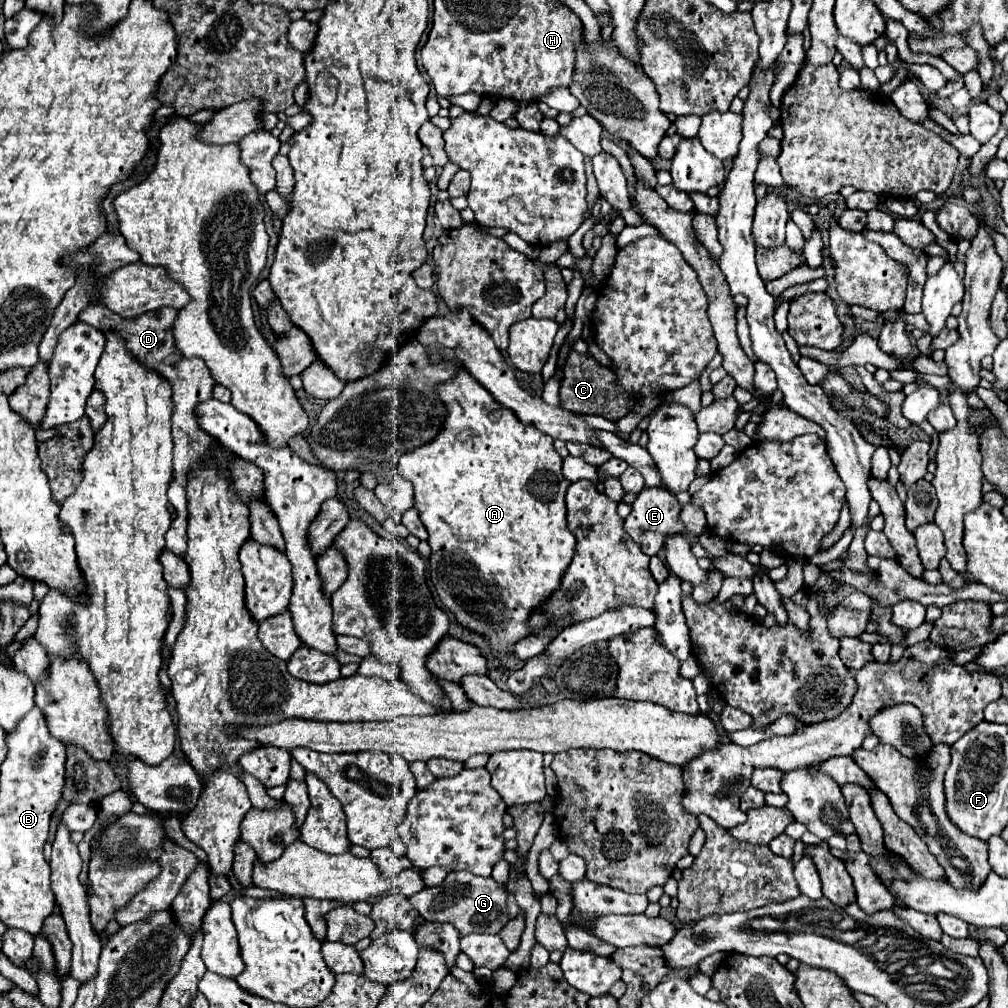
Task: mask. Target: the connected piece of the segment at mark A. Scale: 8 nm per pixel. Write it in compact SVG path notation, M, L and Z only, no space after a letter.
M459 368L455 372L455 376L449 378L449 382L441 382L435 388L437 396L441 398L441 402L447 406L447 418L445 424L441 426L441 432L435 436L433 442L423 444L417 450L405 452L398 461L397 471L405 480L409 480L415 488L415 508L421 514L421 522L425 524L427 532L429 532L429 544L431 544L431 580L435 584L437 594L441 596L441 602L457 616L457 620L467 626L469 630L485 636L491 644L493 650L497 650L499 654L513 654L513 644L525 636L529 636L531 632L525 626L527 616L531 614L531 610L537 608L537 604L541 604L553 590L559 588L561 584L561 576L565 574L567 566L571 564L571 558L575 554L575 536L571 536L569 528L567 528L567 520L565 520L565 492L569 482L565 480L563 472L561 472L561 456L555 452L553 448L553 438L545 436L543 432L539 432L537 428L533 428L533 424L521 424L521 420L517 420L517 416L513 416L513 412L509 412L509 408L497 404L497 400L493 400L491 392L485 390L465 368Z

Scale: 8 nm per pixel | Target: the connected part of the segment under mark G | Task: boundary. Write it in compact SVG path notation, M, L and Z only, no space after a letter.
M461 870L451 872L443 884L433 888L423 888L421 892L409 896L411 906L421 914L425 920L435 922L451 922L461 936L465 934L497 934L509 922L509 908L507 908L507 888L499 886L491 876L473 876L473 872Z

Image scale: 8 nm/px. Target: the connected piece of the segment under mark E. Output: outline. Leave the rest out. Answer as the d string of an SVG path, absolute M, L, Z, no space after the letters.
M645 486L639 492L637 500L633 502L631 514L625 518L625 532L641 546L641 550L647 556L653 556L663 548L665 536L669 536L669 532L683 532L679 512L681 512L681 506L679 506L677 498L671 496L671 492L667 492L665 488L649 488L649 486Z

